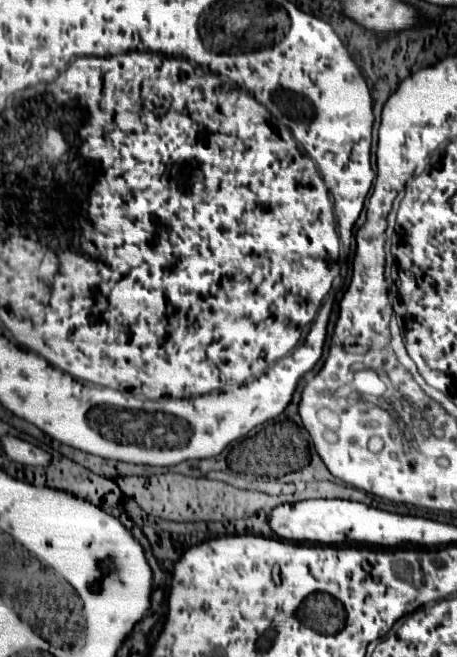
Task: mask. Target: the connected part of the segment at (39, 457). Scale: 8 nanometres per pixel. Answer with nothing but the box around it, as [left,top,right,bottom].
[3,436,51,466]

